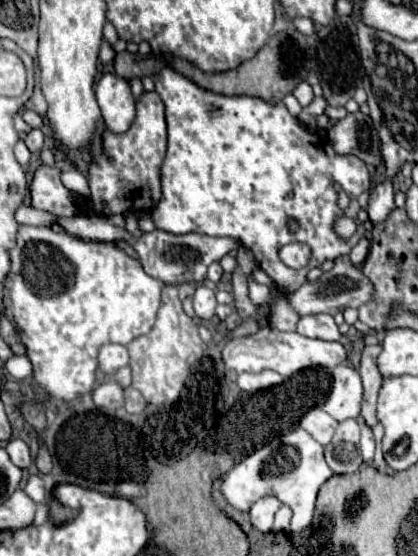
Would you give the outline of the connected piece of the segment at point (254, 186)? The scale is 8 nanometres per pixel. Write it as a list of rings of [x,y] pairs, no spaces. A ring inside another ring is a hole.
[[[165,67],[161,69],[157,75],[155,75],[155,91],[159,93],[159,97],[163,99],[165,103],[165,119],[167,119],[167,135],[169,135],[169,143],[167,143],[167,153],[165,153],[165,159],[163,159],[163,165],[161,165],[161,199],[159,203],[155,205],[153,209],[153,221],[155,221],[155,227],[157,229],[163,229],[163,231],[169,231],[169,233],[175,233],[175,235],[185,235],[185,233],[205,233],[205,235],[221,235],[221,237],[231,237],[235,241],[239,241],[241,245],[245,245],[247,249],[253,251],[255,255],[255,261],[257,265],[271,277],[271,281],[283,289],[285,293],[293,293],[295,289],[299,289],[299,285],[303,285],[305,281],[305,275],[309,269],[313,267],[321,267],[323,261],[327,259],[337,259],[341,255],[349,255],[351,249],[357,245],[357,241],[365,235],[365,227],[357,221],[357,213],[359,213],[359,205],[357,205],[357,197],[363,193],[363,191],[369,191],[371,187],[371,177],[369,177],[369,171],[367,171],[367,165],[363,165],[363,161],[359,161],[357,157],[339,157],[331,145],[327,141],[323,141],[323,137],[319,133],[311,133],[305,125],[301,125],[289,111],[285,105],[277,103],[267,103],[263,99],[257,99],[257,97],[225,97],[225,95],[217,95],[217,93],[211,93],[211,91],[205,91],[201,87],[197,87],[193,81],[185,79],[183,75],[175,73],[173,69]],[[333,185],[339,185],[347,197],[349,197],[349,207],[343,211],[339,209],[337,205],[337,191]],[[341,215],[347,215],[351,217],[353,221],[357,221],[357,233],[355,237],[351,237],[349,241],[341,241],[335,231],[333,231],[333,223],[337,217]],[[295,219],[299,229],[297,231],[289,231],[287,223]],[[295,241],[303,241],[311,247],[311,261],[307,267],[301,267],[301,269],[291,269],[287,267],[281,259],[279,259],[279,249],[287,243],[295,243]]]

